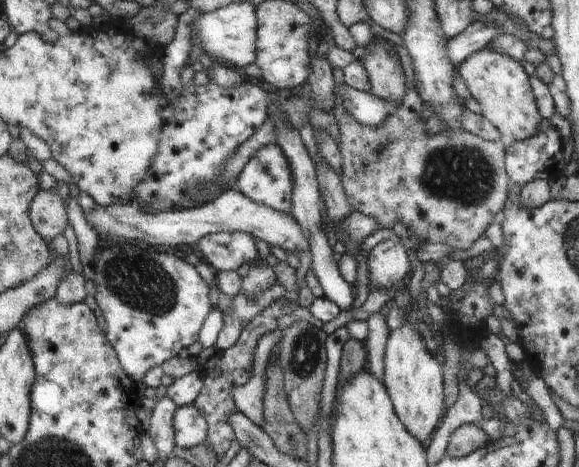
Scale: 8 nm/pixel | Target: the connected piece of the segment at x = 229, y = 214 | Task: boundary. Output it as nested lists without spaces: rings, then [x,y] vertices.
[[[225,190],[204,206],[184,210],[175,209],[158,214],[142,212],[137,201],[111,204],[107,207],[96,204],[91,211],[84,212],[84,217],[88,225],[95,229],[101,237],[121,237],[121,239],[156,248],[161,245],[173,247],[181,243],[196,246],[204,235],[215,232],[245,232],[252,235],[254,239],[266,241],[271,247],[281,247],[285,252],[295,253],[300,261],[299,267],[296,269],[296,288],[307,286],[305,276],[307,270],[312,267],[312,255],[307,234],[297,220],[290,213],[286,214],[274,210],[268,205],[252,202],[237,190]]]

